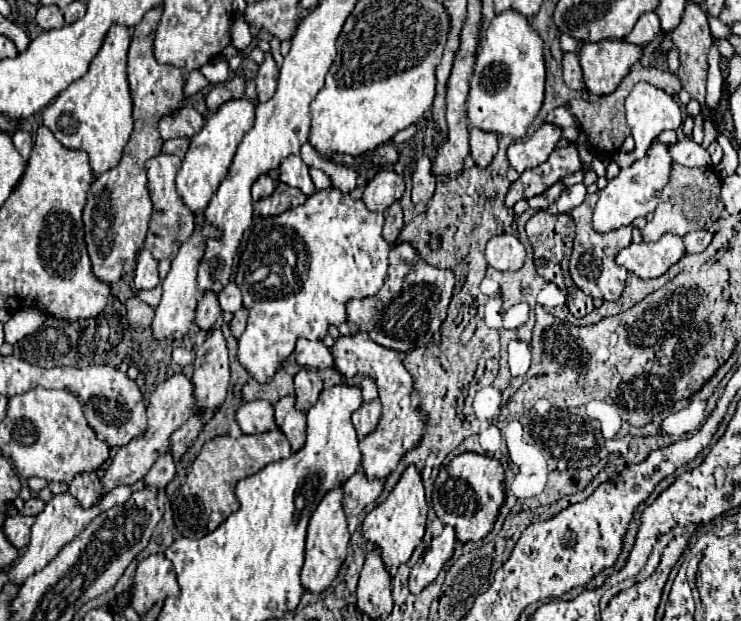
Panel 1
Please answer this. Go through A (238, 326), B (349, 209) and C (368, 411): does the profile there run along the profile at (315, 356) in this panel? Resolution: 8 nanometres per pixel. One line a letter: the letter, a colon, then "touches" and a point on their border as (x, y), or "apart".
A: apart
B: touches (307, 339)
C: apart

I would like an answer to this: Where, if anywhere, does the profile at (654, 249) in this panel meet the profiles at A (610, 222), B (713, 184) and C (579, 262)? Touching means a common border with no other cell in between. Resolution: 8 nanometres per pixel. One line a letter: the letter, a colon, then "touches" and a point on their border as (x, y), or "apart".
A: apart
B: touches (662, 235)
C: touches (619, 264)

